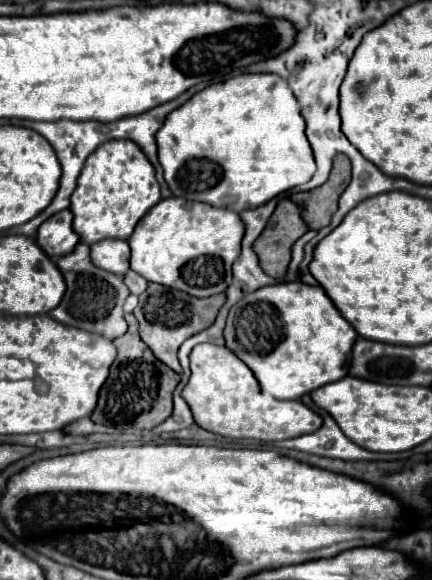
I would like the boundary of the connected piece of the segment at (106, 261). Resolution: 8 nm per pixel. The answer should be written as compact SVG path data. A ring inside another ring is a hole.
M104 239L90 247L90 257L96 267L104 271L124 275L130 269L130 247L122 239Z

